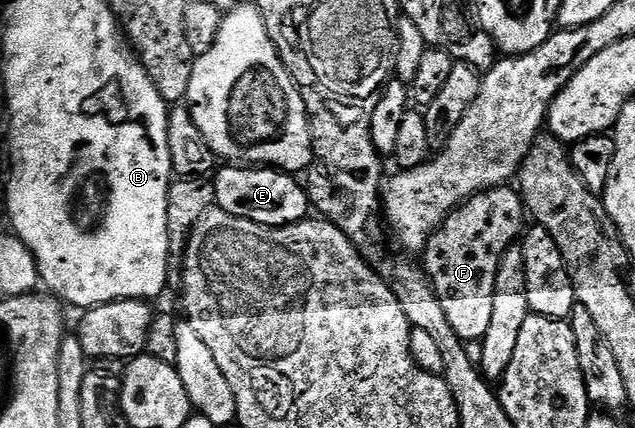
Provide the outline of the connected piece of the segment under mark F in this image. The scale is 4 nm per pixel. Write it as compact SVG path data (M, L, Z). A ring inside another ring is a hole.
M516 187L493 188L466 201L430 243L427 272L433 281L433 289L447 310L451 326L466 342L484 341L489 333L499 295L501 259L517 239L517 243L522 239L527 228L525 216L527 204Z

